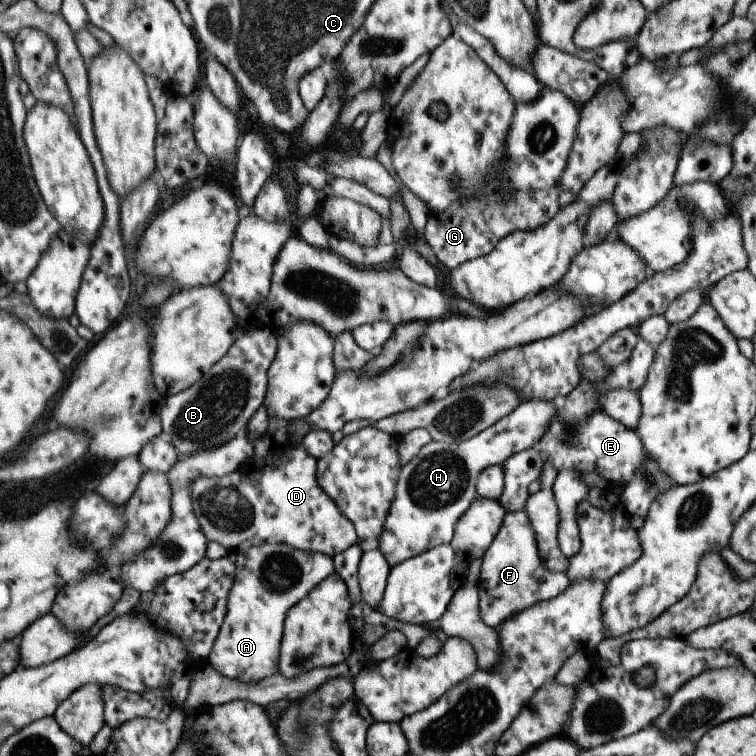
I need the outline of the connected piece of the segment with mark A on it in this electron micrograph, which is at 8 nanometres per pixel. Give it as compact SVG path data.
M261 543L234 557L234 580L226 599L225 617L204 662L224 678L254 682L278 672L278 655L286 613L325 578L334 574L332 558L316 551L301 551L284 543Z

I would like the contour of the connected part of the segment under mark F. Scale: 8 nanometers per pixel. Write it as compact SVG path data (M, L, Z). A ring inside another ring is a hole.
M524 510L504 515L500 530L480 560L478 580L481 582L482 588L476 589L479 592L478 606L481 621L489 627L497 627L508 617L515 615L518 611L530 608L534 603L556 598L568 586L569 581L564 573L550 572L542 566L536 539Z

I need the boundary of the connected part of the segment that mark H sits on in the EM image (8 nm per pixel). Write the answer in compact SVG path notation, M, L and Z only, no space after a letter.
M523 401L510 414L497 420L486 430L462 442L446 444L438 441L426 443L410 462L400 468L394 487L394 498L385 516L381 533L375 545L391 568L406 559L426 552L435 546L448 545L457 520L477 497L475 482L477 476L489 466L502 466L511 455L534 447L546 432L548 423L556 416L552 401Z

